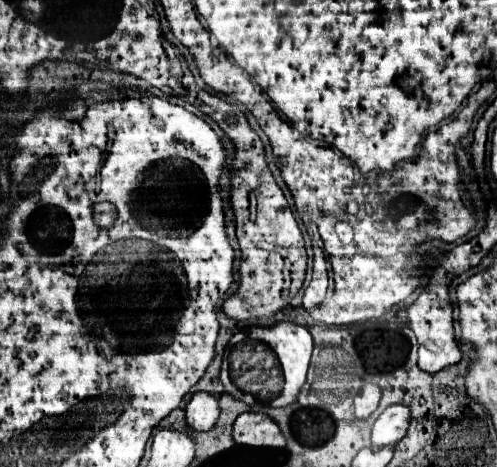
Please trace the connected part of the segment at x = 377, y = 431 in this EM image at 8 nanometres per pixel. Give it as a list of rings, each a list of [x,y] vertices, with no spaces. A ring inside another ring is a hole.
[[[392,404],[388,406],[378,420],[372,426],[372,448],[382,448],[382,446],[396,446],[410,422],[410,410],[402,404]]]

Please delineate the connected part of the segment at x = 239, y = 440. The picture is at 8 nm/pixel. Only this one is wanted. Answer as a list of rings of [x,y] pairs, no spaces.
[[[240,414],[234,422],[232,438],[240,446],[284,448],[286,440],[280,428],[264,414]]]

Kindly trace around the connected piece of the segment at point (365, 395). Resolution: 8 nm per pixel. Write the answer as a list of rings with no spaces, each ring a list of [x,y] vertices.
[[[364,384],[360,394],[354,398],[354,414],[356,418],[368,418],[380,402],[380,388],[376,384]]]

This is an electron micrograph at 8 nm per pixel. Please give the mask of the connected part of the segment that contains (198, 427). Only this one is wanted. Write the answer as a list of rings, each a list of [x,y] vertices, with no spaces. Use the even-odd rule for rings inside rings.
[[[196,392],[186,406],[186,424],[194,432],[210,430],[218,420],[218,402],[208,392]]]

